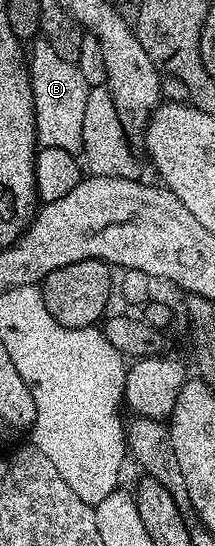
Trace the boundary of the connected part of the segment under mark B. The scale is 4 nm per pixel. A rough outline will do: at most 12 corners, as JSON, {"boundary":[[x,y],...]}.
{"boundary":[[49,42],[30,47],[37,143],[79,155],[89,86]]}

